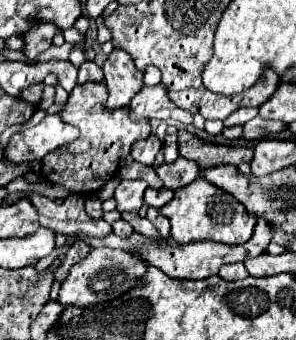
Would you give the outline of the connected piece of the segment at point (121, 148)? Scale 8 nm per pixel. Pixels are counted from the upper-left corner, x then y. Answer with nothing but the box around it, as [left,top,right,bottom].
[42,83,150,195]

